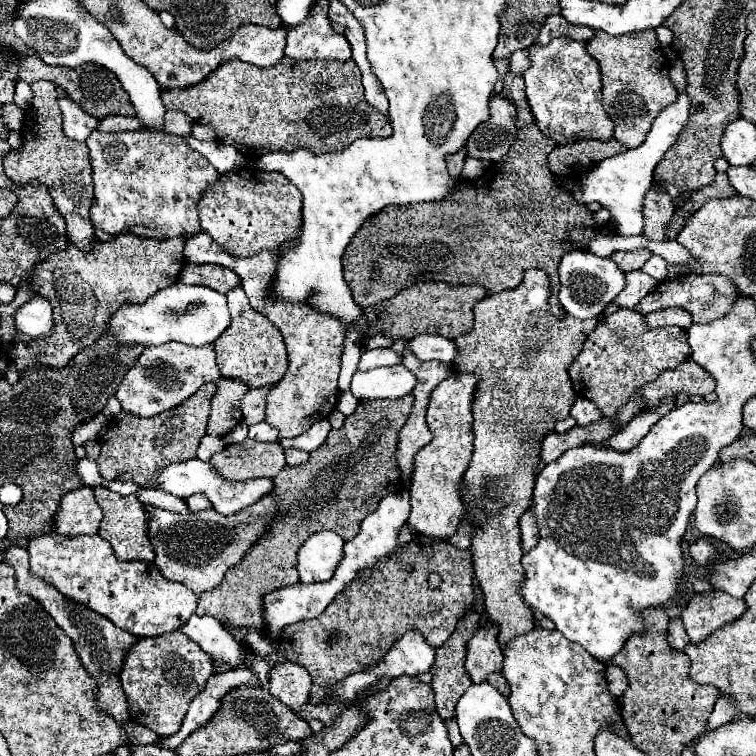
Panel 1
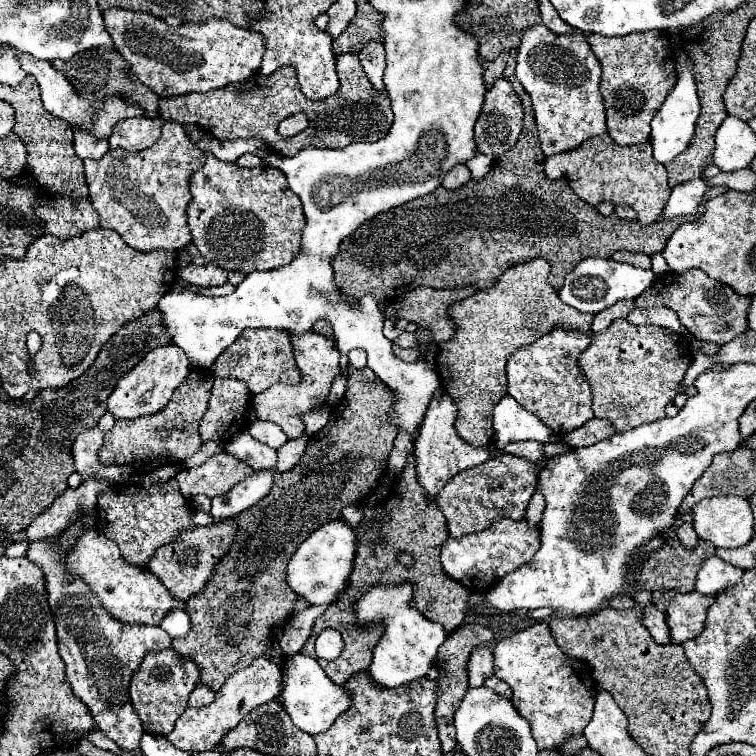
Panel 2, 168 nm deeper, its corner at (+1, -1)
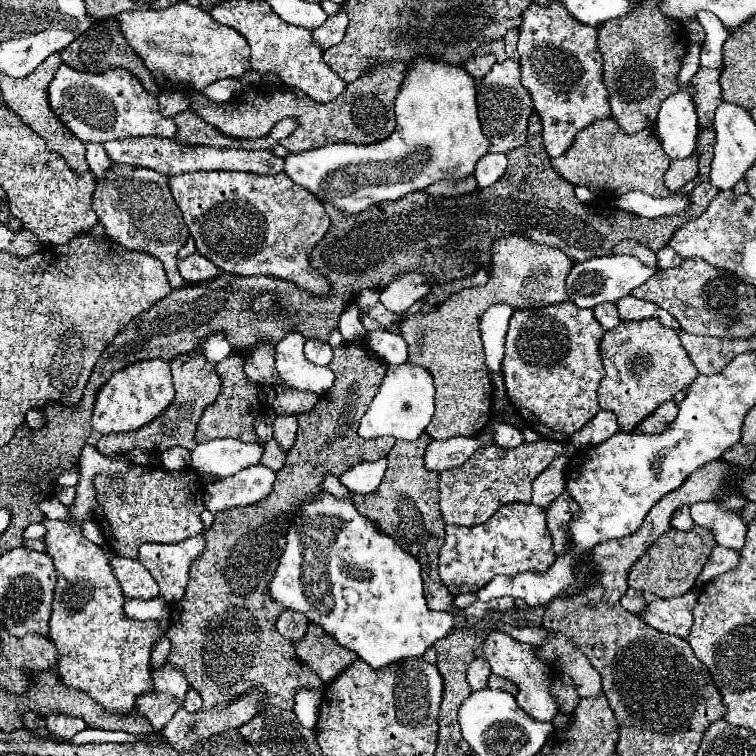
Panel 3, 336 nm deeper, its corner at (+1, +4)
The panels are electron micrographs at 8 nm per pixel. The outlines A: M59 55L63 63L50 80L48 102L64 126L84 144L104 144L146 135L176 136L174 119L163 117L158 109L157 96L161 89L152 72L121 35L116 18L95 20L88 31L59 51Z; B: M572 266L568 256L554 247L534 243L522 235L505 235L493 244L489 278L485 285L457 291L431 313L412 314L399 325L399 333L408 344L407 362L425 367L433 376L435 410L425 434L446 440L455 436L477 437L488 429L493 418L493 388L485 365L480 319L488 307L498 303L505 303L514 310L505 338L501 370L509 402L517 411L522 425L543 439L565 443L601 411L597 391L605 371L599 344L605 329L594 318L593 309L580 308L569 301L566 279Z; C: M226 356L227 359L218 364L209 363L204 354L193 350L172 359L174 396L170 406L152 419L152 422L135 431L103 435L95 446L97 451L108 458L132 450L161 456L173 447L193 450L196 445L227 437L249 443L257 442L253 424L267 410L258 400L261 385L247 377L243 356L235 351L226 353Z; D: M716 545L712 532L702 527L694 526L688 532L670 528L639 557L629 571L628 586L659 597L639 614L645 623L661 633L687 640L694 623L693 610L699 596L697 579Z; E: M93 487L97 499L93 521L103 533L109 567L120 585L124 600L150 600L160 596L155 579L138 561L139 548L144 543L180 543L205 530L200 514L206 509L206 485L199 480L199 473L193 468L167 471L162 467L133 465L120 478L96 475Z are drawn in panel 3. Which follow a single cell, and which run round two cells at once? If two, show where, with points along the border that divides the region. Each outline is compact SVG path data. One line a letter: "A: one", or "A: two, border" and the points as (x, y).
A: two, border (63, 63), (89, 73), (123, 68), (131, 72), (156, 97)
B: two, border (568, 301), (556, 302), (536, 309), (514, 310)
C: two, border (215, 364), (220, 389), (197, 421), (194, 439), (199, 443)
D: two, border (695, 588), (692, 587), (677, 596), (659, 598)
E: two, border (105, 547), (122, 556), (137, 558)

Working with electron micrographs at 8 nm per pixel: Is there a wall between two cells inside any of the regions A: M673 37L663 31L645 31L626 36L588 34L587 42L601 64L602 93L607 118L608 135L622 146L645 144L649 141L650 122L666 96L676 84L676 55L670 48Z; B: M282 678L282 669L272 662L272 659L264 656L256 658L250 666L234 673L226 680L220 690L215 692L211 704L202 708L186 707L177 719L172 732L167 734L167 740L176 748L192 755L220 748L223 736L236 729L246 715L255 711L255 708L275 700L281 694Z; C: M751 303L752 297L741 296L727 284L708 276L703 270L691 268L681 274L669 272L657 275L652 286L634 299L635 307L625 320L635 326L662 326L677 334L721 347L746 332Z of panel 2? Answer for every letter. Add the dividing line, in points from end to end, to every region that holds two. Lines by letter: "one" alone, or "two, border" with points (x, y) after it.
A: one
B: one
C: two, border (635, 307), (669, 307), (689, 335)

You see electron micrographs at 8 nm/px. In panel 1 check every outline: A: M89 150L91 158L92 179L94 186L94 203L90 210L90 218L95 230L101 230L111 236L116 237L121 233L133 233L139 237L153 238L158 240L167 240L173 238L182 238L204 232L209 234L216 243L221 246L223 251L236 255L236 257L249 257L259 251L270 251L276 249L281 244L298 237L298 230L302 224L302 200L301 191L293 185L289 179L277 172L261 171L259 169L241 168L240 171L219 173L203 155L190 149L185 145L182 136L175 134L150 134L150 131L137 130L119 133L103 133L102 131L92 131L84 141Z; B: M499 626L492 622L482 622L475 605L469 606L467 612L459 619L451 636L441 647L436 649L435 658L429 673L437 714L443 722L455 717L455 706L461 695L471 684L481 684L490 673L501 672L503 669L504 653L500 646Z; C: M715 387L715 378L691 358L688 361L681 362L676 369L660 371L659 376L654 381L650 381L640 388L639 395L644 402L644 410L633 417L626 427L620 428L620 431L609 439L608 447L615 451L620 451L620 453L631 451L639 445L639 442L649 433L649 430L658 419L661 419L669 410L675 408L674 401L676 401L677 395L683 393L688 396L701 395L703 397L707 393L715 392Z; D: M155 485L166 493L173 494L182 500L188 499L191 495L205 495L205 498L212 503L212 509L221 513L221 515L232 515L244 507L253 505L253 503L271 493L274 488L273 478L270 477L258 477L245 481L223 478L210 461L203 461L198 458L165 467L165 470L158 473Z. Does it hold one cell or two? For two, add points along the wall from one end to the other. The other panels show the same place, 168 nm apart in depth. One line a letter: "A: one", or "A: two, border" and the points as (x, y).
A: two, border (222, 174), (217, 182), (210, 185), (204, 191), (196, 203), (201, 231)
B: two, border (483, 622), (474, 631), (472, 637), (465, 645), (463, 665), (472, 683)
C: two, border (675, 396), (669, 395), (663, 403), (652, 411), (643, 411)
D: one

